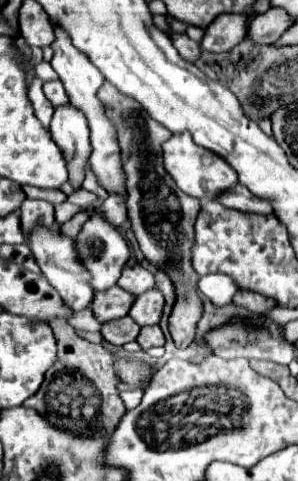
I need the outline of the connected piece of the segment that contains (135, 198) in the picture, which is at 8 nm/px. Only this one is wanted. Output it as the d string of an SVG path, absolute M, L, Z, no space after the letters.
M106 83L98 89L98 99L104 105L106 117L112 119L118 145L120 145L120 159L122 169L126 175L126 205L128 205L128 219L144 251L144 257L150 263L156 263L168 271L176 285L176 305L170 315L172 335L178 347L188 347L194 341L194 323L202 313L202 301L196 293L198 275L192 271L190 265L190 247L192 247L192 223L200 211L200 199L192 199L184 195L174 179L164 171L162 163L162 143L170 139L170 131L156 123L136 99L120 93L112 83Z

